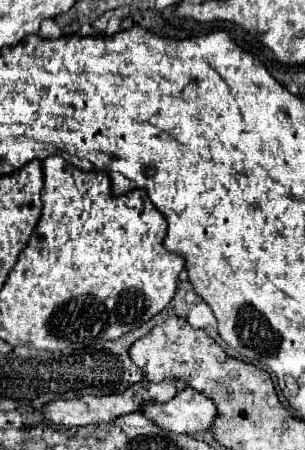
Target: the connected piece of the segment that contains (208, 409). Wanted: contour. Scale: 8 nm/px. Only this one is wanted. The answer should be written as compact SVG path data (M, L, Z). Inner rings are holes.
M184 388L166 404L146 404L142 414L146 414L166 432L194 434L212 426L212 420L216 418L216 406L210 398L194 388Z

